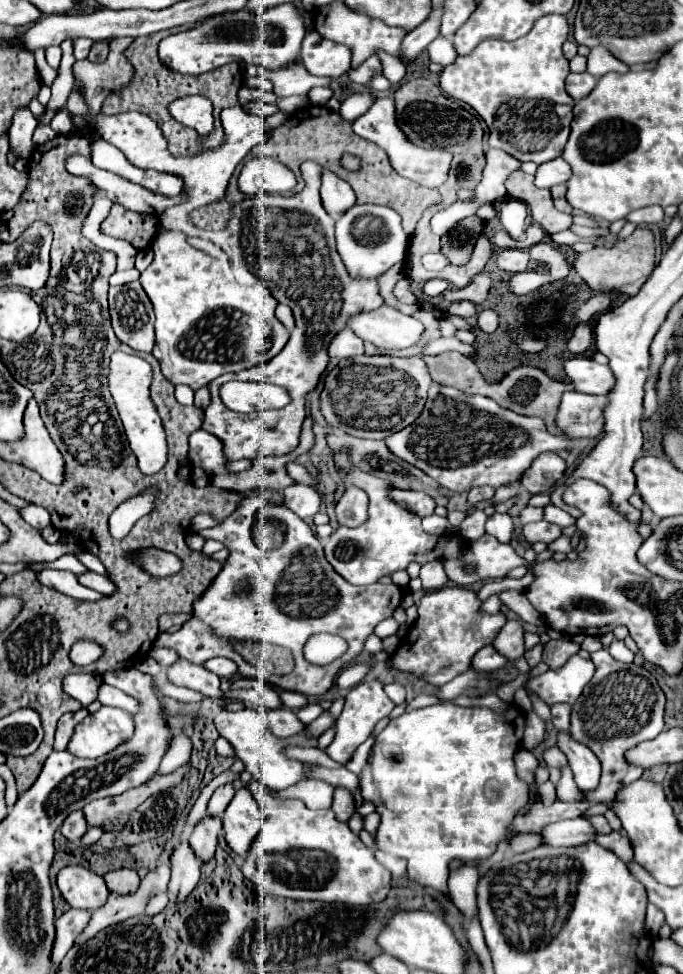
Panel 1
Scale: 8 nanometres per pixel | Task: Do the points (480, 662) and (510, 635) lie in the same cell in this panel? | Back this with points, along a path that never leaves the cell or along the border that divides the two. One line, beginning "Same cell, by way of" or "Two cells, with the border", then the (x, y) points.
Two cells, with the border (492, 644), (496, 649), (498, 649), (500, 653), (503, 653), (510, 660), (510, 662)

